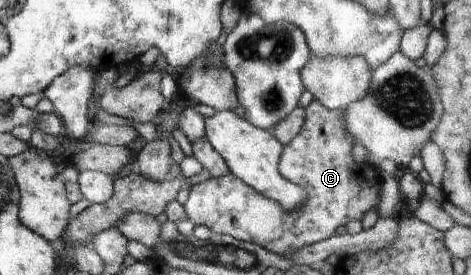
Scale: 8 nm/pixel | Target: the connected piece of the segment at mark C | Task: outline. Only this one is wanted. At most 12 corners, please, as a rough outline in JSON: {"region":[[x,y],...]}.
{"region":[[313,99],[278,172],[288,212],[234,174],[195,184],[187,218],[289,257],[378,207],[346,110]]}

